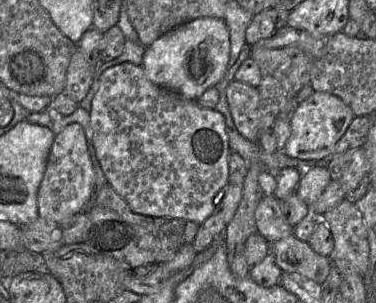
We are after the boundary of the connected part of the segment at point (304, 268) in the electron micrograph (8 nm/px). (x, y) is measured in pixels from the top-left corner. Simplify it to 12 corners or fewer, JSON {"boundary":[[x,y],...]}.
{"boundary":[[294,234],[271,243],[283,272],[320,285],[332,267]]}

